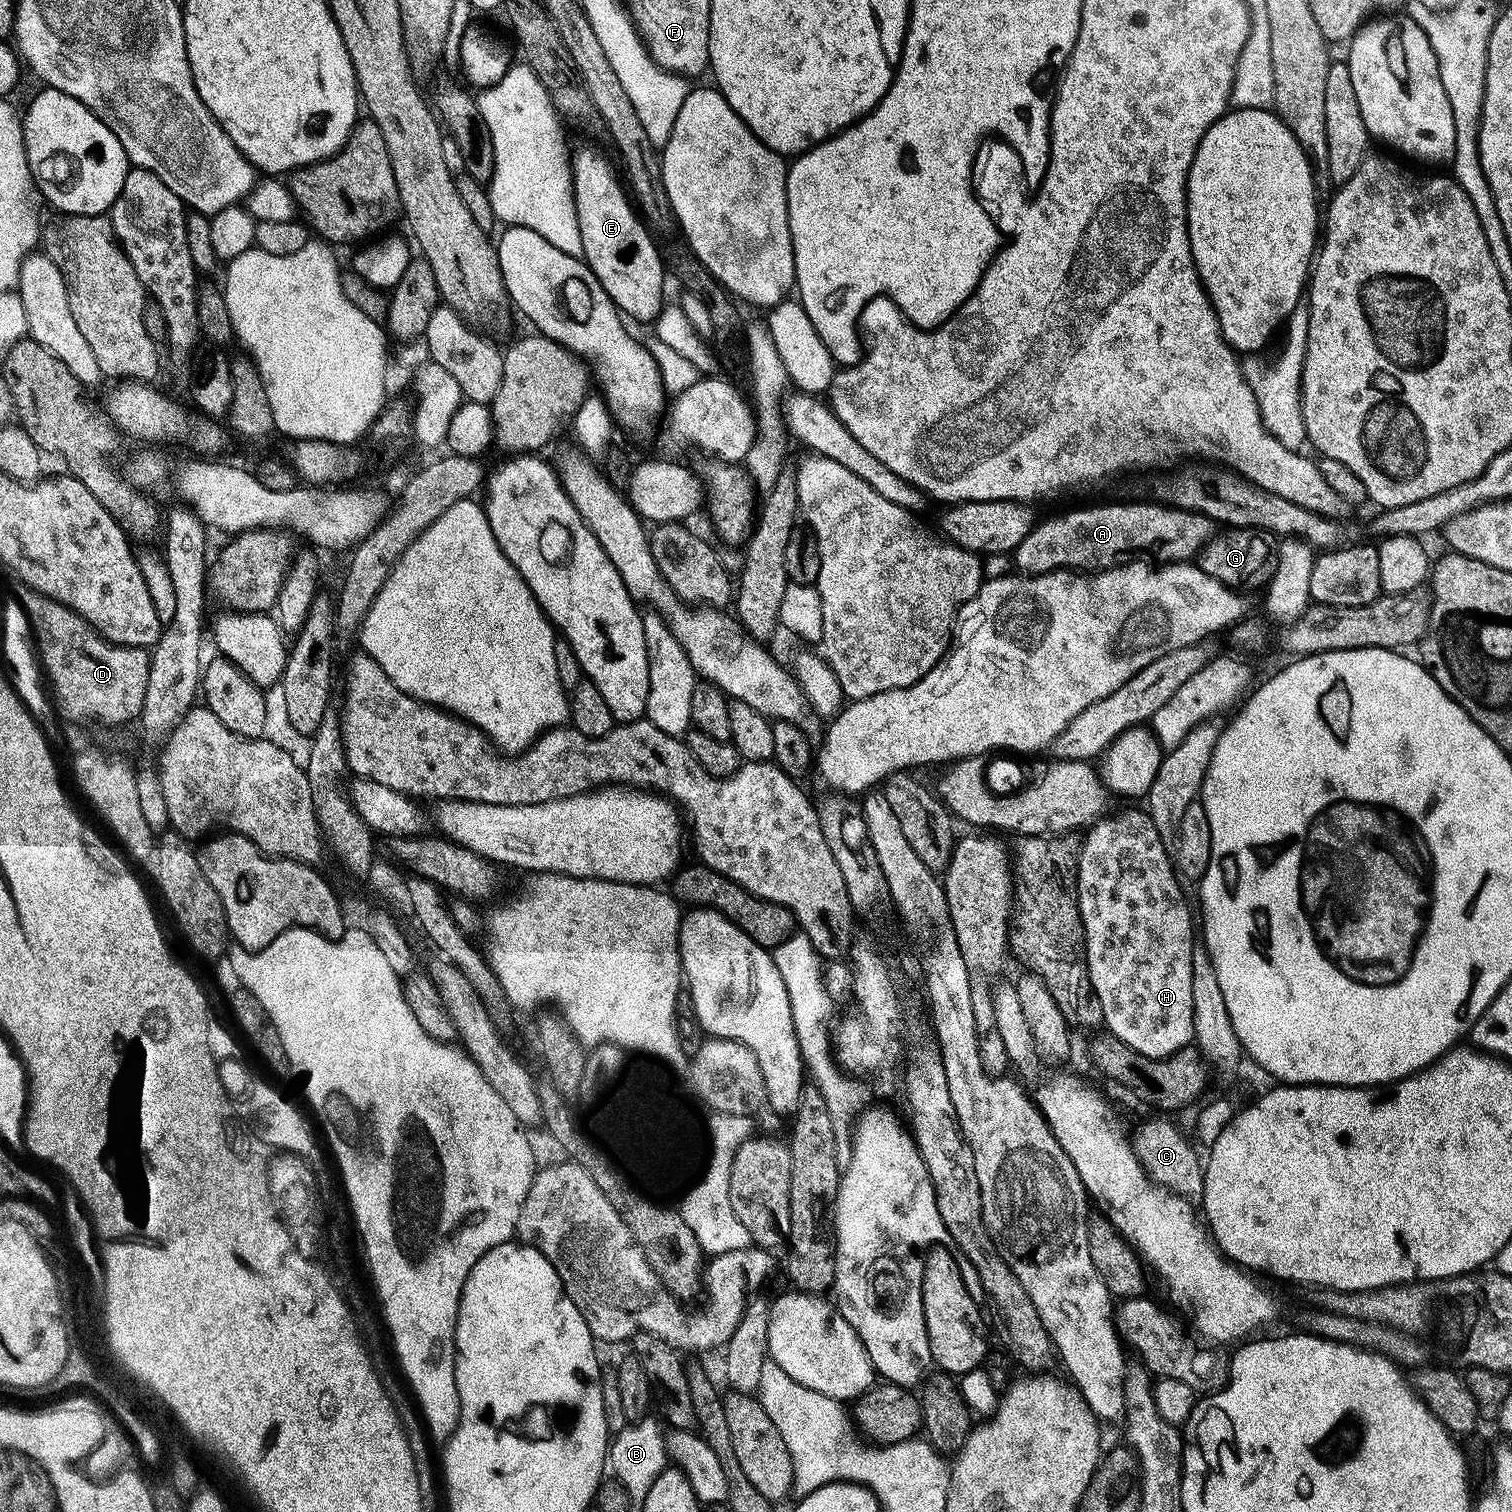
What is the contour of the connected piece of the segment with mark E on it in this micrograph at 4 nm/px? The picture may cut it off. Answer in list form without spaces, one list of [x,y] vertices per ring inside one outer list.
[[[590,147],[594,148],[580,148],[577,152],[575,149],[570,156],[583,259],[625,317],[655,321],[666,300],[664,264],[660,261],[659,250],[656,249],[657,241],[638,215],[617,169],[616,172],[612,169],[611,162],[596,149],[599,147]]]

